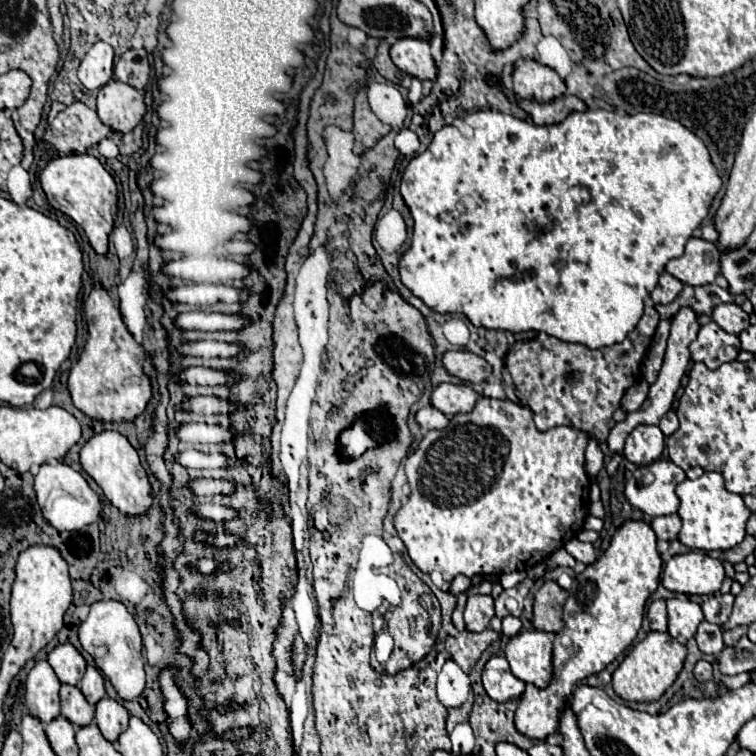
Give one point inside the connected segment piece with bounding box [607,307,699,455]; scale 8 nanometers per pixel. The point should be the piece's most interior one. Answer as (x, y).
(684, 327)

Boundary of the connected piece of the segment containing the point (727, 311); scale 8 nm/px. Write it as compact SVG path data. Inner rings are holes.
M727 303L727 305L719 305L713 309L713 321L727 333L739 335L743 329L747 329L749 323L749 315L735 303Z

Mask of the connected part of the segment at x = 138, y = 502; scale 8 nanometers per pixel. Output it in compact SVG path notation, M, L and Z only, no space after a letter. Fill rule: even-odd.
M101 431L93 435L79 451L83 469L103 489L105 497L127 515L141 515L151 507L151 485L145 469L141 467L139 455L125 435L117 431Z

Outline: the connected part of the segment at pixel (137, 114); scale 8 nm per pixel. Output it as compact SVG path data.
M109 81L99 89L97 115L117 133L133 131L145 115L143 95L121 81Z

